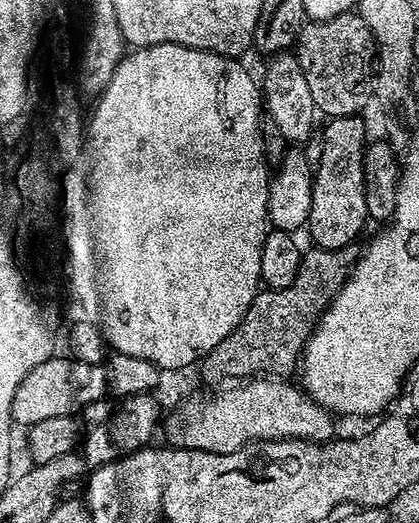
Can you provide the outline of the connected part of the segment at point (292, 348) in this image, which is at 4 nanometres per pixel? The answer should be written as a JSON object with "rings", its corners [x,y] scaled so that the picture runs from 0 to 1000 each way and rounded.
{"rings":[[[737,474],[718,488],[714,520],[685,551],[625,553],[599,574],[580,612],[504,673],[477,686],[480,715],[499,730],[525,723],[585,727],[597,719],[690,719],[711,706],[728,652],[742,644],[766,612],[766,598],[785,587],[788,574],[814,556],[814,545],[842,514],[847,486],[840,476],[761,478]]]}

